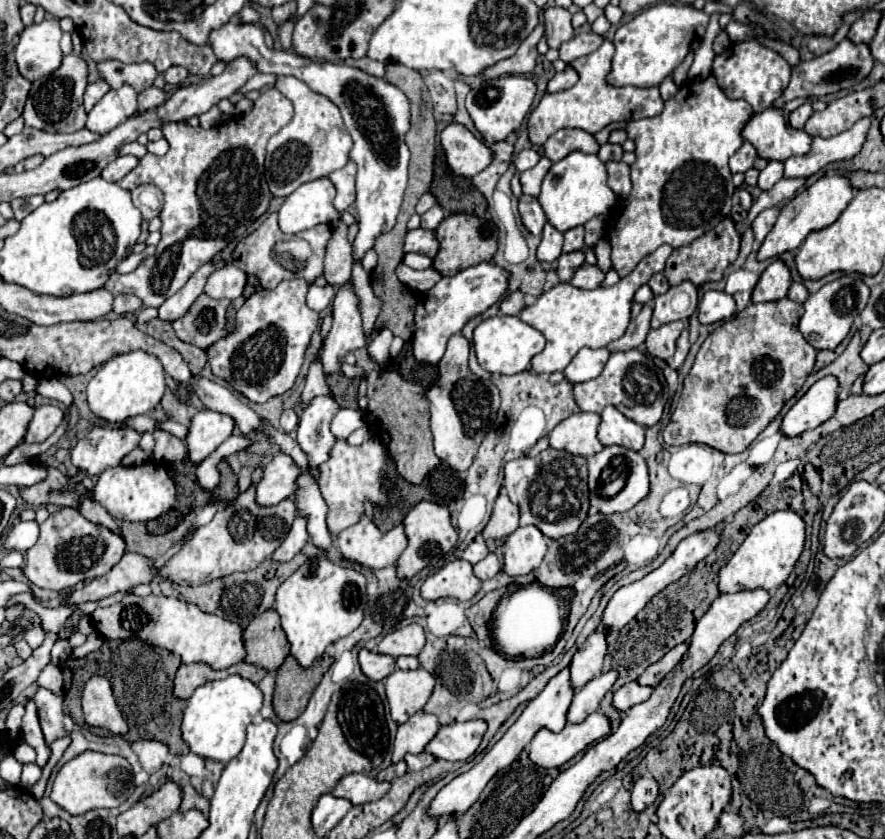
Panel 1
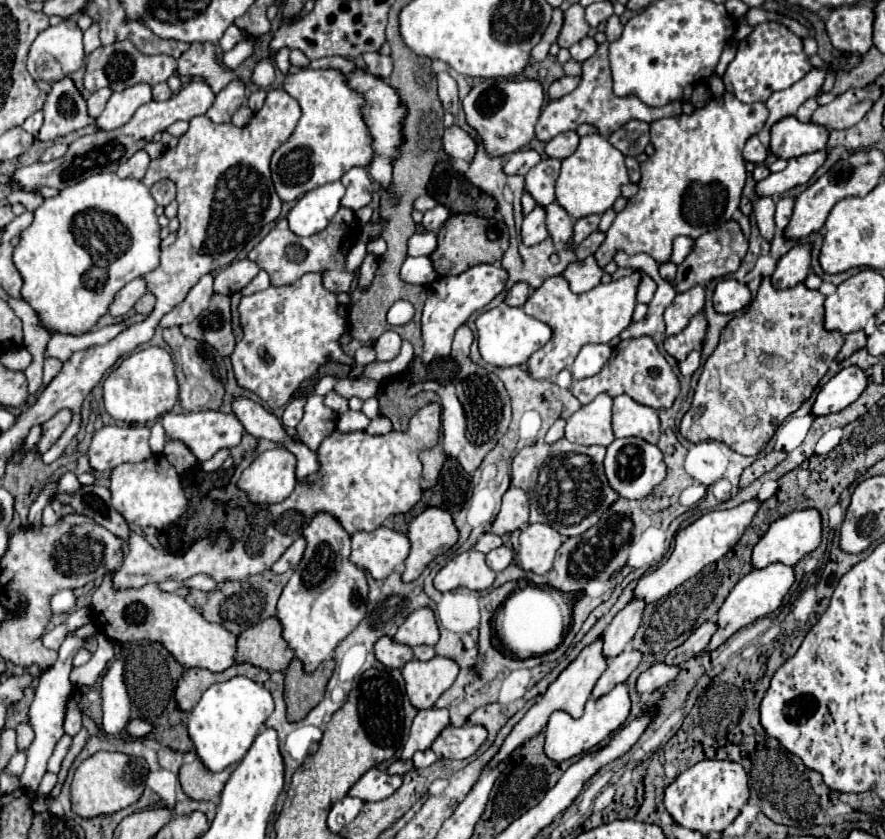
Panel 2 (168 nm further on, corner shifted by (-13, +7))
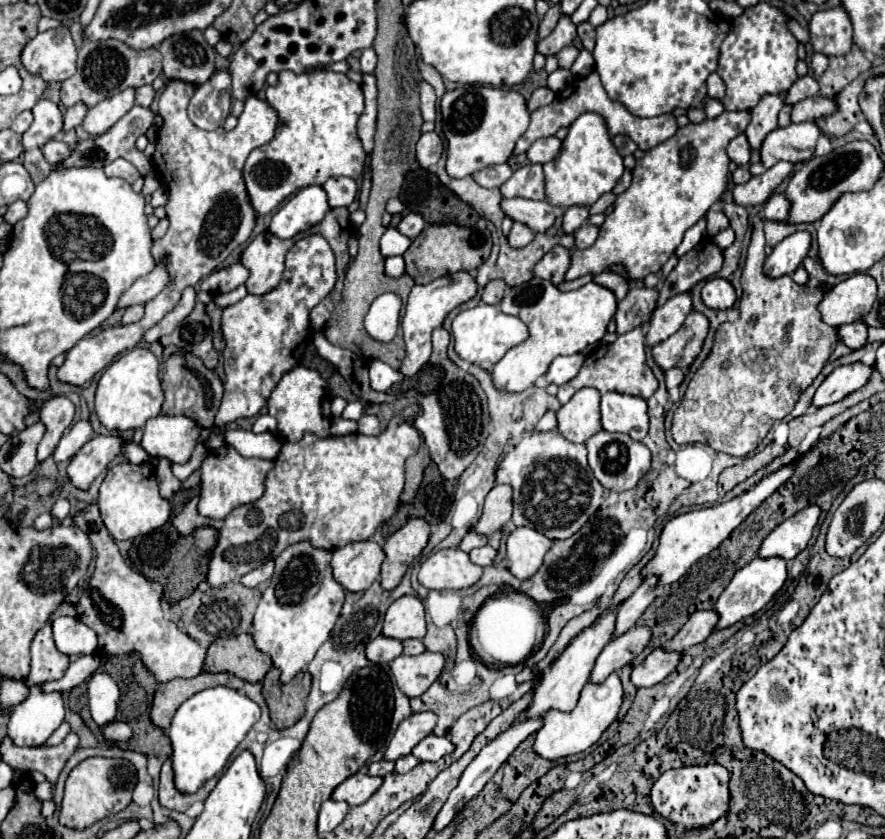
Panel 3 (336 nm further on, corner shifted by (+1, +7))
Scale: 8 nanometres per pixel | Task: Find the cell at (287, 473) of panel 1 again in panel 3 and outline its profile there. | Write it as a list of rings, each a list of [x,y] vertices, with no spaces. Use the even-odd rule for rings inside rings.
[[[224,445],[220,449],[210,449],[200,473],[202,473],[202,493],[200,493],[200,503],[198,511],[204,517],[214,517],[214,519],[224,519],[232,509],[240,505],[248,505],[258,501],[264,495],[264,481],[266,475],[274,469],[274,461],[268,459],[258,459],[258,457],[240,457],[232,445]]]

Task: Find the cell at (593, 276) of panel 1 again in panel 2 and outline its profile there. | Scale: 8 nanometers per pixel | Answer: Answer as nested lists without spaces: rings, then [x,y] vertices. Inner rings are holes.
[[[586,257],[582,261],[574,261],[570,263],[562,277],[568,281],[570,289],[574,293],[584,293],[584,291],[590,291],[592,287],[600,285],[600,277],[602,277],[602,269],[598,267],[596,259],[594,257]]]

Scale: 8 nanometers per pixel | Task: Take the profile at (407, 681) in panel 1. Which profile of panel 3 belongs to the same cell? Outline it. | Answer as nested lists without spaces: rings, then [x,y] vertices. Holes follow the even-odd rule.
[[[428,653],[410,657],[400,655],[390,663],[390,669],[398,681],[400,691],[406,697],[420,697],[444,669],[444,657],[440,653]]]

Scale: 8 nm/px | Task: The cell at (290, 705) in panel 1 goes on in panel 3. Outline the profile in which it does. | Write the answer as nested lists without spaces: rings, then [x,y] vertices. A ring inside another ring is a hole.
[[[272,667],[266,673],[262,685],[264,685],[262,689],[264,699],[268,701],[270,707],[272,723],[278,729],[286,729],[294,725],[304,715],[306,697],[312,685],[312,675],[308,671],[300,671],[290,683],[282,683],[280,671]]]

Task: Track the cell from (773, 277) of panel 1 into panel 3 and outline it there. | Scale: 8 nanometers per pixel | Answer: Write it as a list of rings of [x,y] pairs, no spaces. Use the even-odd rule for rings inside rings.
[[[796,231],[788,235],[784,241],[780,241],[772,253],[766,257],[764,273],[772,279],[782,275],[792,275],[802,259],[806,257],[810,249],[810,233],[808,231]]]

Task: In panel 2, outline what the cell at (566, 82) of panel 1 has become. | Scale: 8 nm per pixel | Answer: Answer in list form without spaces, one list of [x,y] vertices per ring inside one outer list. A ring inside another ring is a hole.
[[[562,77],[550,85],[548,95],[550,95],[550,99],[560,99],[560,97],[568,95],[570,91],[574,91],[578,83],[580,83],[580,77]]]

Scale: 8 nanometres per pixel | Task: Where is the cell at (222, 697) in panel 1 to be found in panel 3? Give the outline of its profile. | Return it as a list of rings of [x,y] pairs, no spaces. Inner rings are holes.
[[[210,687],[198,691],[190,699],[186,699],[170,727],[168,737],[172,741],[172,767],[174,767],[174,783],[182,793],[194,793],[208,779],[224,769],[228,757],[234,753],[238,743],[246,737],[250,727],[260,719],[260,707],[246,697],[244,693],[232,687]]]

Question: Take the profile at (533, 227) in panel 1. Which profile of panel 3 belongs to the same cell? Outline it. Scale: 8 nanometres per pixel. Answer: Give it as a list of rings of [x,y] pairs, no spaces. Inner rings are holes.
[[[516,221],[516,223],[512,225],[510,233],[508,233],[508,243],[510,243],[510,247],[514,247],[514,249],[526,247],[526,245],[532,241],[534,235],[536,235],[536,233],[534,233],[532,229],[528,229],[528,225]]]

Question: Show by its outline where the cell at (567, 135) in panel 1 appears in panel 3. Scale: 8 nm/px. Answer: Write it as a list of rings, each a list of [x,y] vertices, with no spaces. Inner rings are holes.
[[[544,137],[544,139],[538,139],[532,143],[532,147],[526,151],[528,155],[528,161],[530,163],[548,163],[552,161],[558,153],[560,153],[560,145],[562,141],[558,137]]]

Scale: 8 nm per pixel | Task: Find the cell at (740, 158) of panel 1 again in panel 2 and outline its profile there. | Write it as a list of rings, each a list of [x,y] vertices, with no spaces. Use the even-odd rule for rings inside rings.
[[[758,135],[750,137],[750,139],[746,141],[746,147],[744,147],[744,151],[742,151],[744,159],[746,159],[746,161],[752,161],[752,163],[756,163],[756,165],[764,163],[764,159],[766,159],[766,153],[768,153],[768,151],[766,151],[766,147],[760,143]]]

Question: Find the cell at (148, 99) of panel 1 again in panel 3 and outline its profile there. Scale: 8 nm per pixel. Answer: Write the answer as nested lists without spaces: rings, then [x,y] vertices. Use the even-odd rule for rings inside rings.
[[[144,85],[144,87],[138,87],[136,89],[136,103],[142,105],[142,107],[150,107],[152,99],[154,99],[156,91],[152,89],[152,85]]]

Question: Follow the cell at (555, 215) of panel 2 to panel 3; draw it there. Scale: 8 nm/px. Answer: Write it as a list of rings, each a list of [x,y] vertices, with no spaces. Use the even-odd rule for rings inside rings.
[[[502,199],[502,211],[528,225],[536,233],[546,233],[556,219],[556,209],[548,201],[530,201],[530,199]]]

